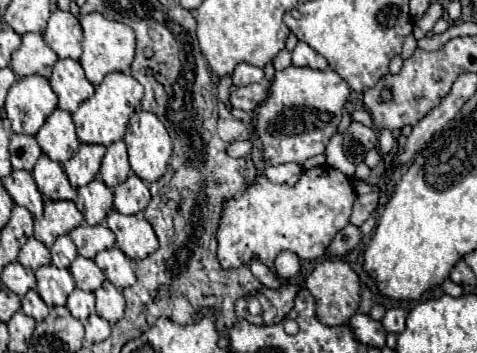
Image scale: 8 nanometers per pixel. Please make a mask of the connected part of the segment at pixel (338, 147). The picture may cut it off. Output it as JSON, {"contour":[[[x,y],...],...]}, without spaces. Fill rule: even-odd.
{"contour":[[[340,132],[332,136],[332,140],[328,144],[328,150],[326,150],[326,160],[330,167],[341,171],[351,178],[355,174],[356,167],[344,156],[342,142],[343,137]]]}

